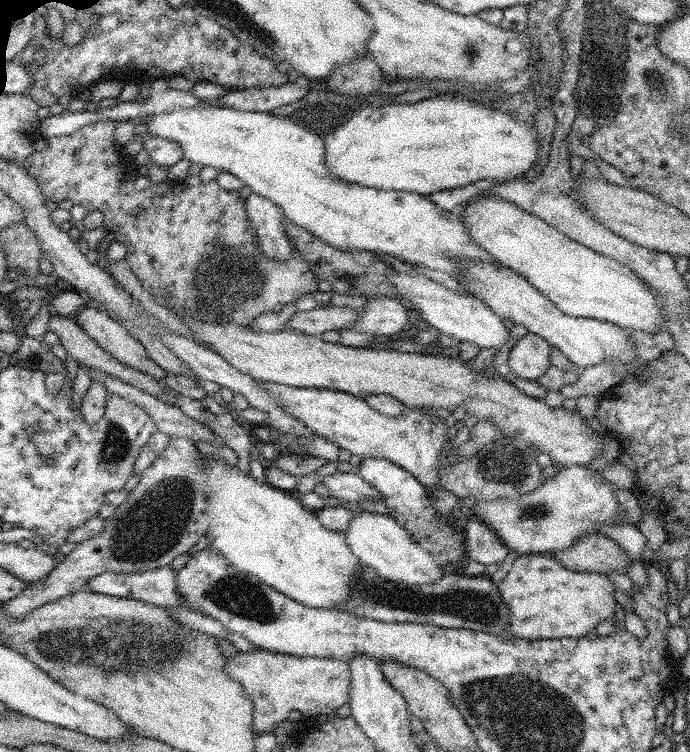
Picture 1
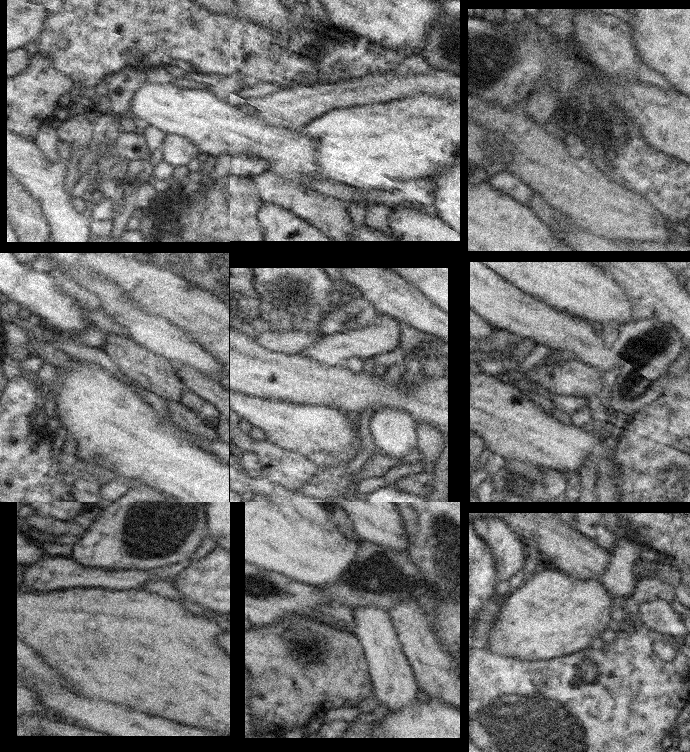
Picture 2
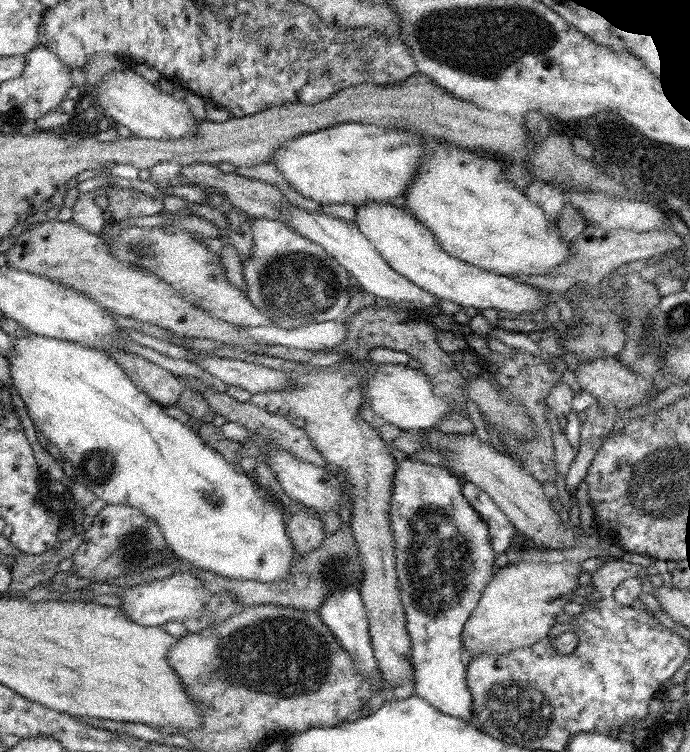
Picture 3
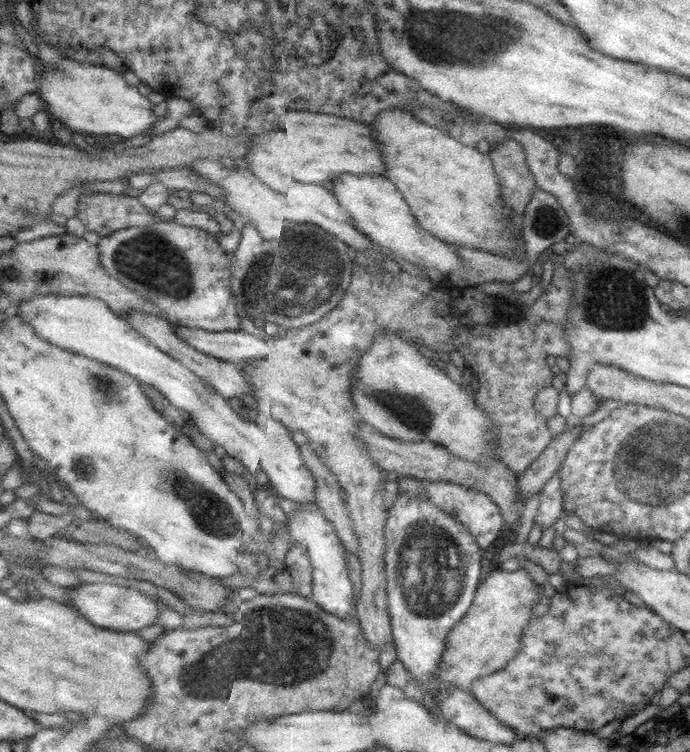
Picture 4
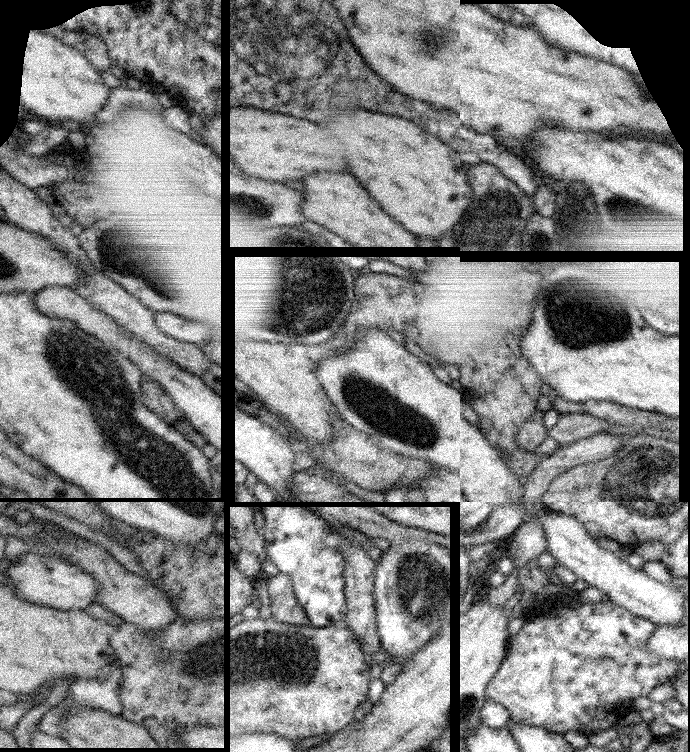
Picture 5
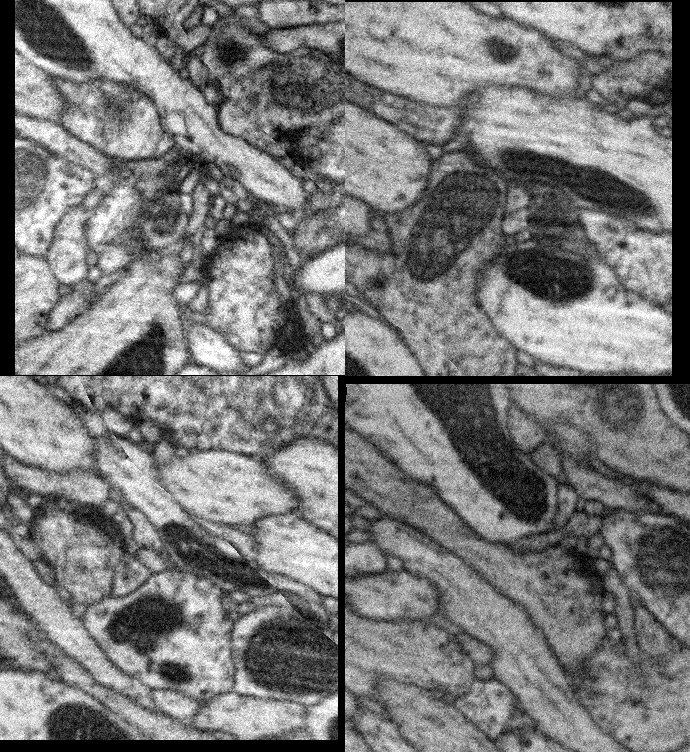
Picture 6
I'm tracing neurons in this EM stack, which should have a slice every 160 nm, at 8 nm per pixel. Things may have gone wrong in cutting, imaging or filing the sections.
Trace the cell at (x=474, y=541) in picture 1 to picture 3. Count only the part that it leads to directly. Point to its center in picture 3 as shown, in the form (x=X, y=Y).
(x=499, y=526)

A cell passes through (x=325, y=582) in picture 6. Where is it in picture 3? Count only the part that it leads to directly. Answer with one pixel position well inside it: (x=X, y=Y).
(x=412, y=252)

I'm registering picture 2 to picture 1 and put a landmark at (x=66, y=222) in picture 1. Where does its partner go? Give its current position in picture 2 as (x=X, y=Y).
(x=83, y=213)

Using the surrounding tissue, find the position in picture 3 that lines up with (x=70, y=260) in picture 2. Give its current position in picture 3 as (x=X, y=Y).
(x=49, y=250)

